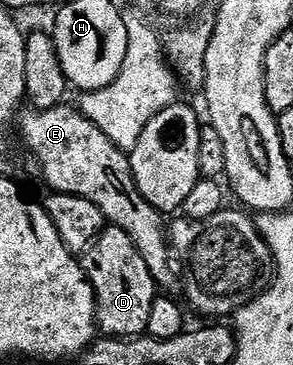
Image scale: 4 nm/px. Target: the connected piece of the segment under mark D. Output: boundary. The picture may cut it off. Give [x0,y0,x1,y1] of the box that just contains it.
[81,227,157,336]

